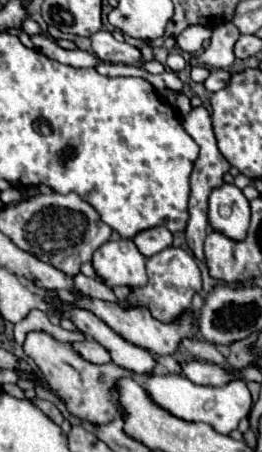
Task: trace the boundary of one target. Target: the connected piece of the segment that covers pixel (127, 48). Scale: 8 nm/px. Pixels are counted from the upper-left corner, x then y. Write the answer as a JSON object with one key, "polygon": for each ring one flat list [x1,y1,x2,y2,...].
{"polygon":[[97,31,89,37,95,55,105,63,123,63,123,65,139,65,141,51,129,43,117,41,109,31]]}

